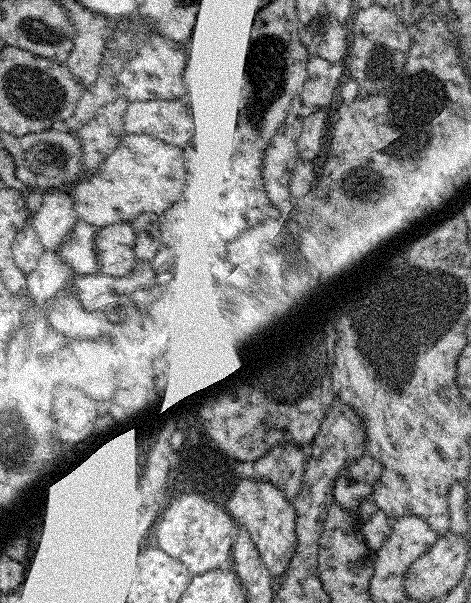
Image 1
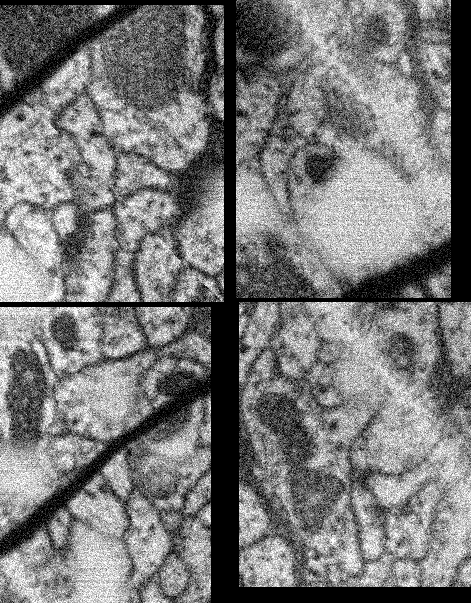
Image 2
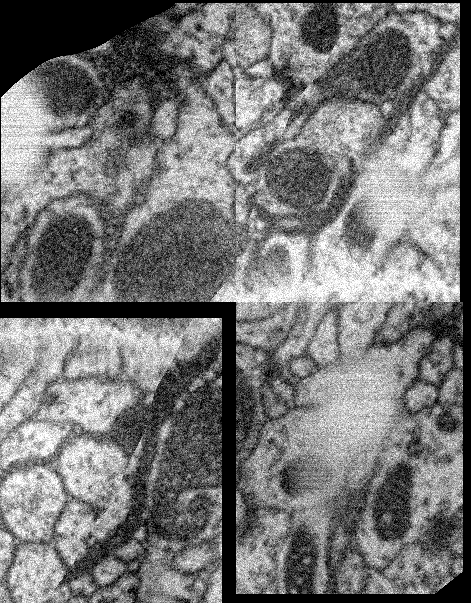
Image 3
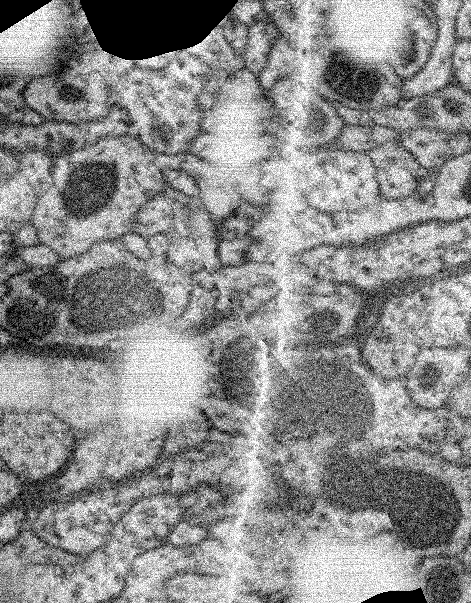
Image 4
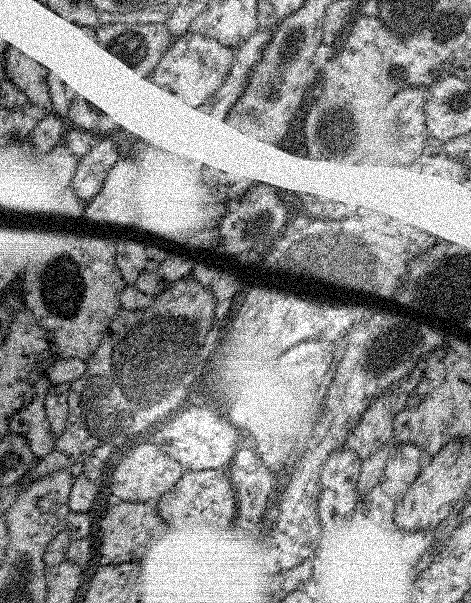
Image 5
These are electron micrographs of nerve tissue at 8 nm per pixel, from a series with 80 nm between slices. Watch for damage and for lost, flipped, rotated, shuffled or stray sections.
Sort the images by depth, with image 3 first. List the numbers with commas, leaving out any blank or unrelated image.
3, 5, 4, 1, 2

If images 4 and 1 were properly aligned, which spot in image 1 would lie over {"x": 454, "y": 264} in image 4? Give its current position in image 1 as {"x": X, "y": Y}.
{"x": 313, "y": 146}

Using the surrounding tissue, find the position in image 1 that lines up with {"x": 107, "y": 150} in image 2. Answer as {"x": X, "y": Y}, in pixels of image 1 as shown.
{"x": 314, "y": 461}

